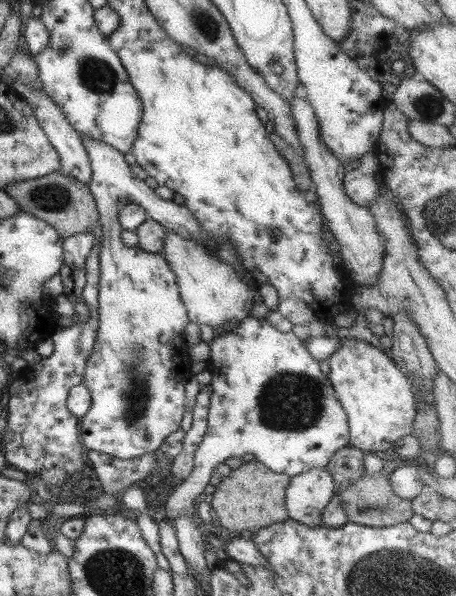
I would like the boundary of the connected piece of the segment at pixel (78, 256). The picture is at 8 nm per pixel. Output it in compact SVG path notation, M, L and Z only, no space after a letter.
M93 232L77 233L65 237L63 267L58 272L62 278L64 294L81 298L86 285L87 257L96 244Z

